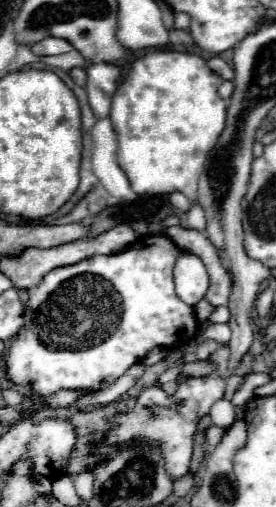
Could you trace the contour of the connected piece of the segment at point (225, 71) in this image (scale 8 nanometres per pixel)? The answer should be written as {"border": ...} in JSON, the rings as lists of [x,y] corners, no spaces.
{"border":[[[212,56],[212,58],[208,60],[208,68],[210,68],[214,74],[218,74],[220,78],[224,78],[224,80],[232,80],[232,68],[230,68],[224,60],[220,60],[218,56]]]}

